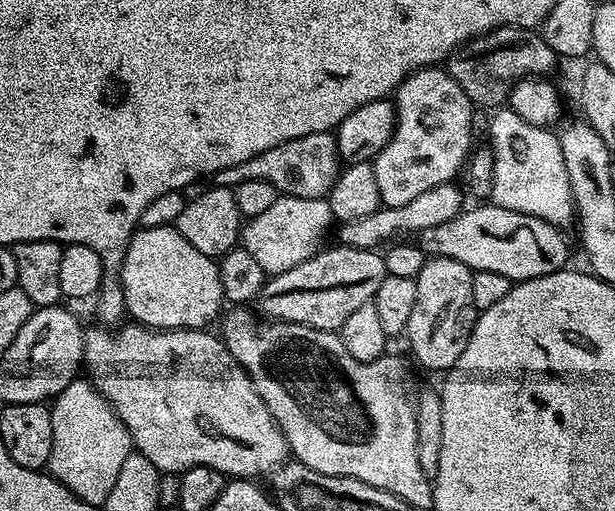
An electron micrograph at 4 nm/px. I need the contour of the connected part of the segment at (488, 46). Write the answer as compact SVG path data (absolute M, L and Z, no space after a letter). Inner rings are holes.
M495 28L484 36L467 41L445 61L445 71L465 90L472 105L480 109L498 109L508 103L513 86L519 80L543 78L555 68L557 57L538 31L530 28Z

